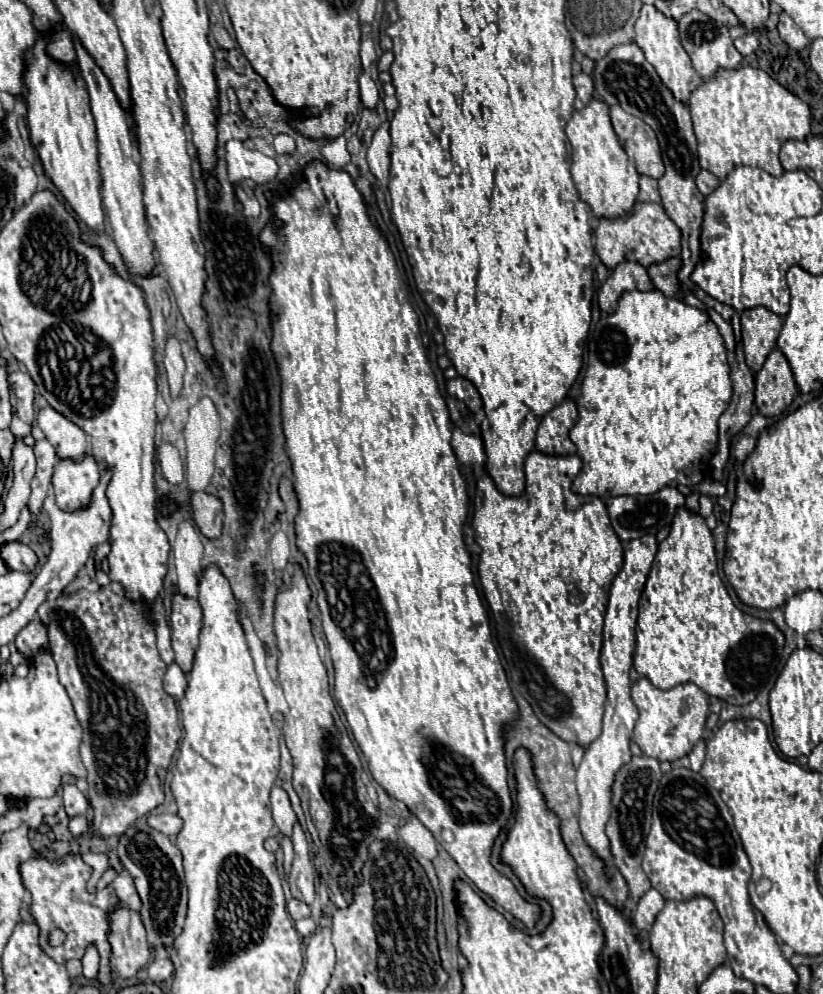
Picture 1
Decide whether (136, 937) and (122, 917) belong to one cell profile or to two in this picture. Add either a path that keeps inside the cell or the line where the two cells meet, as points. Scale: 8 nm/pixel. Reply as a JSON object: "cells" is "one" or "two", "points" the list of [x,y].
{"cells":"one","points":[[128,942]]}

